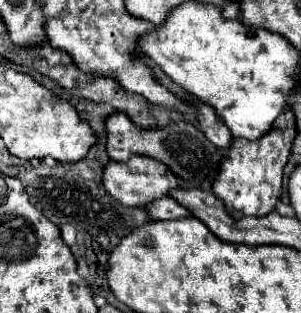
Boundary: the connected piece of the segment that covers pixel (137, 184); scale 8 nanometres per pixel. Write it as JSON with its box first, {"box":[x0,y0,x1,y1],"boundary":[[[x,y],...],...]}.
{"box":[103,155,179,207],"boundary":[[[133,155],[129,163],[111,161],[111,167],[105,169],[103,183],[109,195],[127,207],[147,207],[149,203],[161,197],[169,197],[169,193],[179,187],[177,177],[169,171],[169,167],[165,167],[163,163],[157,163],[155,159],[145,159],[143,155]]]}

